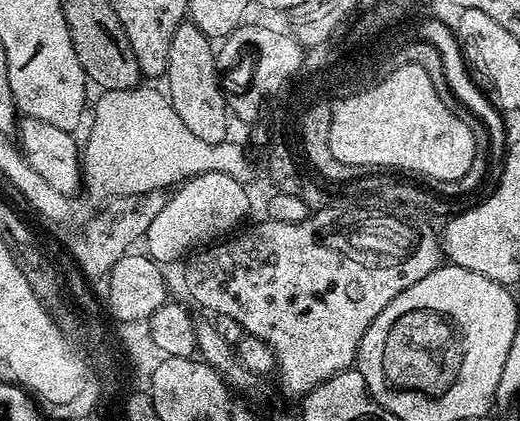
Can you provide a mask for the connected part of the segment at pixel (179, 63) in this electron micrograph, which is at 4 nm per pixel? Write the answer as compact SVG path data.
M191 21L181 23L178 33L174 33L174 41L170 41L167 79L166 95L178 117L182 117L182 125L186 125L186 129L190 129L190 133L194 133L194 137L199 137L201 141L225 142L229 100L221 87L214 43Z

